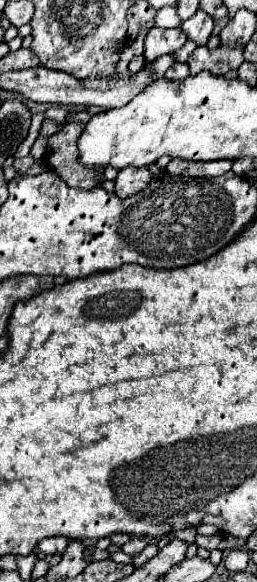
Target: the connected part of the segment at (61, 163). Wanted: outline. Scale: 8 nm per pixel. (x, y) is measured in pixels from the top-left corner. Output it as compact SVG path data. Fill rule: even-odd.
M65 124L57 134L53 134L47 140L43 162L45 166L55 174L59 174L69 186L73 188L95 188L103 182L103 168L101 166L83 166L79 162L79 150L77 140L81 132L85 130L85 124Z

